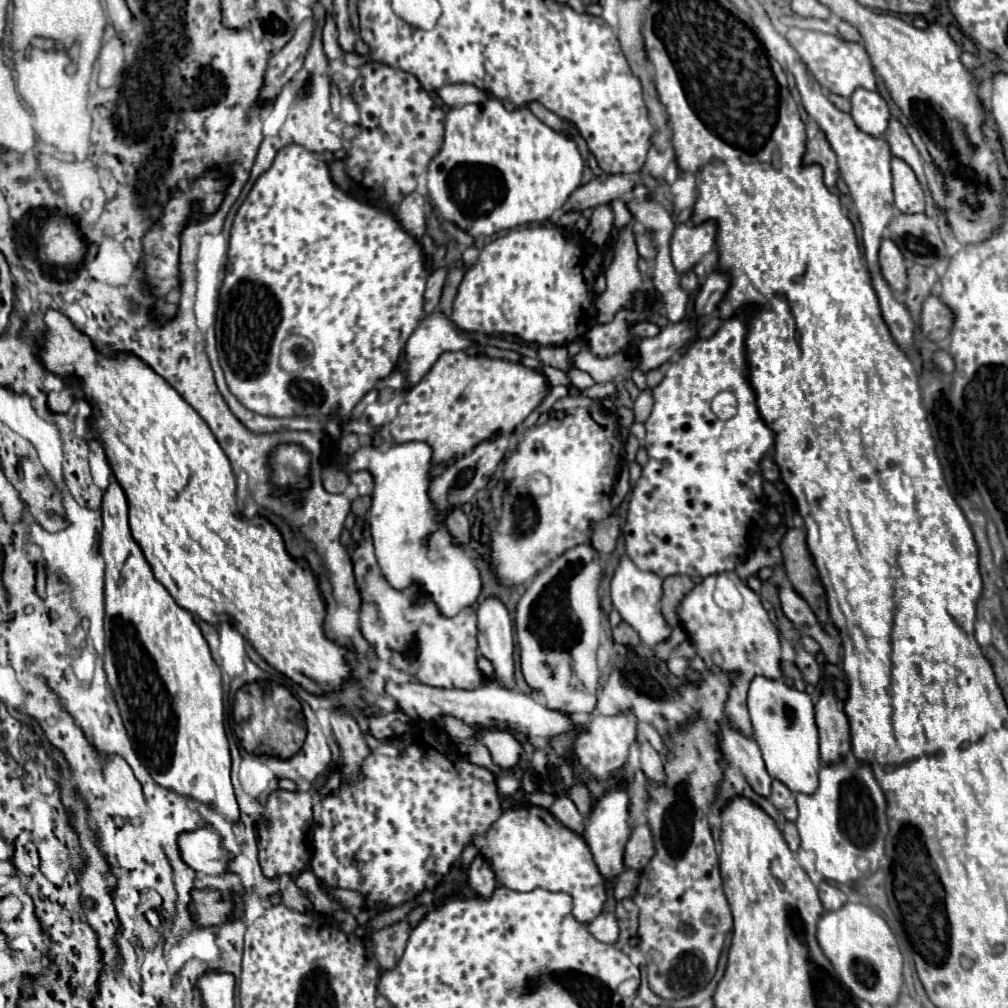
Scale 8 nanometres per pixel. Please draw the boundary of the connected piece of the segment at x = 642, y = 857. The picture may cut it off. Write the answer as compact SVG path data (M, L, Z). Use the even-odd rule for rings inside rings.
M647 824L633 828L631 838L625 846L625 868L629 866L631 870L643 870L643 866L647 866L647 862L653 858L655 850L653 850L653 840L651 840L651 830Z

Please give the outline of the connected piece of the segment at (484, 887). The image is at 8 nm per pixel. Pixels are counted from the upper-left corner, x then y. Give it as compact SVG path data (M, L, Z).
M477 856L469 866L469 886L481 898L489 898L489 894L493 894L493 890L497 888L491 864L483 856Z

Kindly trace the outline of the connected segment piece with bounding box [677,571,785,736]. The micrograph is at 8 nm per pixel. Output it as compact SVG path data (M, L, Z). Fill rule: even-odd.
M728 571L717 576L715 594L713 576L697 584L677 606L677 616L709 670L725 670L727 674L737 674L737 686L733 686L733 694L729 694L725 702L725 718L733 718L733 726L737 726L741 734L753 736L745 706L745 694L753 674L765 674L765 678L785 678L781 670L781 646L777 640L779 632L769 620L769 614L763 608L759 596L747 588L743 580L737 578L735 571ZM715 652L721 656L721 662L715 660Z

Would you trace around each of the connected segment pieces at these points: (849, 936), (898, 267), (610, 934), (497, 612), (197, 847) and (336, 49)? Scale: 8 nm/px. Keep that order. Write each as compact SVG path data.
M847 902L845 906L841 910L833 910L821 916L817 924L819 946L831 960L841 982L845 982L845 986L857 998L869 1002L871 1006L893 1006L899 998L903 984L903 956L897 948L895 936L889 930L887 922L875 910L867 908L861 902Z
M891 240L881 242L879 266L881 266L883 278L893 288L893 292L907 290L907 272L905 272L905 264L903 264L903 254L895 246L895 242L891 242Z
M601 912L593 922L587 924L589 932L593 934L595 940L605 942L605 944L615 944L619 938L619 926L617 918L611 912Z
M491 596L479 606L477 630L479 652L491 660L495 668L495 680L505 688L513 688L513 624L501 600Z
M197 828L181 834L177 844L181 860L195 872L203 872L207 876L223 876L227 872L231 858L227 856L219 834L207 828Z
M331 14L325 16L325 26L323 26L323 50L327 54L329 60L335 60L337 56L341 56L341 46L337 42L337 28L335 28L335 20Z

